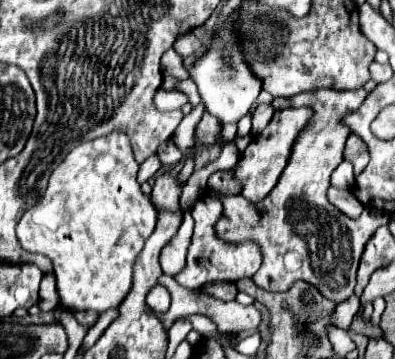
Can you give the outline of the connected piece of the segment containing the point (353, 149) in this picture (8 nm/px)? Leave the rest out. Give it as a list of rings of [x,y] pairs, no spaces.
[[[349,136],[347,138],[345,150],[343,150],[343,160],[351,162],[355,172],[361,172],[361,168],[365,168],[365,164],[369,162],[369,152],[365,152],[359,136]]]

